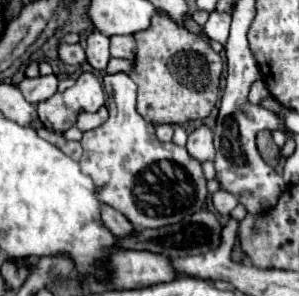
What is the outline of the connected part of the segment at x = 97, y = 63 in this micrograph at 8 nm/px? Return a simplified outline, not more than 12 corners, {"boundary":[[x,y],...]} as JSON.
{"boundary":[[102,32],[88,36],[86,56],[94,70],[106,70],[110,40]]}

